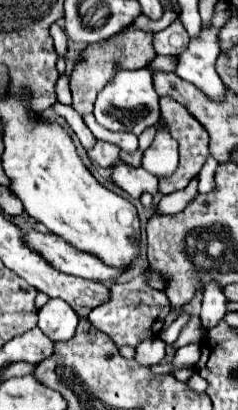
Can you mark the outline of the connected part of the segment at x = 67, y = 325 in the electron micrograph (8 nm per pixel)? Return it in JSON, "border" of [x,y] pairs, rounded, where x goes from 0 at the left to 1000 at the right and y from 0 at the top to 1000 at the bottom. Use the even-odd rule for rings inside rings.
{"border":[[[206,729],[164,754],[164,802],[223,832],[282,832],[315,817],[332,768],[248,729]]]}

